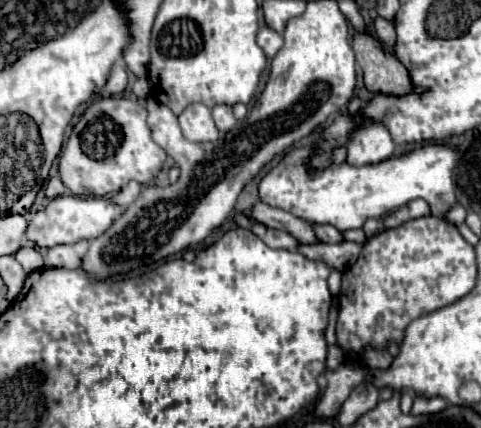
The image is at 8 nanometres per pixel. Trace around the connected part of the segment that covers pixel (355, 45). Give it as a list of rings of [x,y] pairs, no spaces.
[[[354,33],[350,37],[350,45],[356,55],[356,63],[364,71],[364,85],[370,93],[404,95],[412,89],[406,67],[402,67],[402,63],[398,63],[398,59],[394,59],[394,55],[370,33]]]

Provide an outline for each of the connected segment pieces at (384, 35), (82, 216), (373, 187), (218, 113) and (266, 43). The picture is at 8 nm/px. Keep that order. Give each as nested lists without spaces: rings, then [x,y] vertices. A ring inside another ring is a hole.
[[[376,17],[374,27],[376,27],[376,33],[378,33],[378,39],[380,39],[384,45],[392,47],[392,45],[394,45],[394,39],[396,39],[396,35],[394,35],[394,23],[392,23],[392,21],[386,21],[386,19],[382,19],[382,17]]]
[[[56,197],[42,211],[28,217],[26,239],[42,249],[54,245],[70,245],[82,239],[96,239],[126,211],[126,207],[114,203],[110,197]]]
[[[424,145],[420,149],[414,149],[408,155],[400,155],[400,157],[392,157],[388,161],[376,163],[376,165],[364,165],[364,167],[352,167],[348,163],[336,165],[332,163],[330,167],[326,167],[320,173],[308,175],[306,171],[306,159],[310,157],[312,147],[302,147],[302,149],[294,149],[292,153],[288,153],[260,183],[260,201],[266,205],[274,205],[280,207],[284,211],[290,211],[292,215],[308,221],[308,223],[316,223],[316,225],[334,225],[338,229],[358,229],[362,227],[368,219],[378,219],[384,217],[386,213],[402,207],[404,203],[412,201],[412,199],[424,199],[426,203],[430,203],[432,207],[432,215],[434,217],[444,217],[444,213],[456,203],[454,197],[454,185],[450,183],[450,175],[454,169],[454,161],[456,161],[456,151],[444,145]]]
[[[216,105],[212,109],[212,117],[214,117],[214,123],[220,131],[230,131],[236,125],[236,119],[232,115],[232,107],[228,107],[228,105]]]
[[[262,27],[258,31],[258,35],[256,35],[256,41],[258,41],[258,45],[262,47],[262,51],[264,51],[264,55],[268,59],[272,59],[278,53],[278,49],[282,47],[282,43],[284,43],[282,35],[276,33],[276,31],[272,31],[270,27]]]

